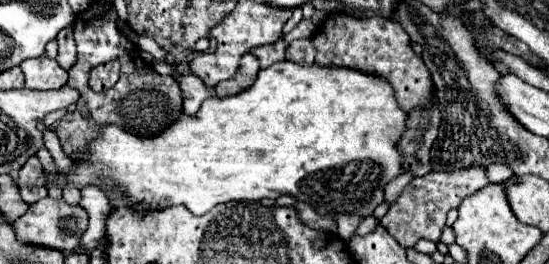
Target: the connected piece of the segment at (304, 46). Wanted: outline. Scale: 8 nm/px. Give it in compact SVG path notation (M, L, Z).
M296 39L286 49L286 59L298 65L312 65L314 63L314 45L310 39Z

